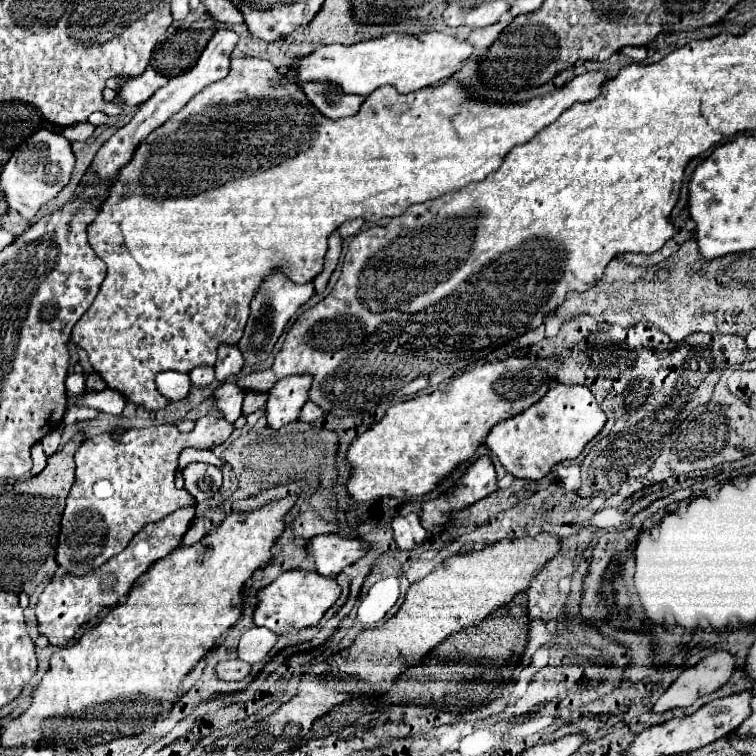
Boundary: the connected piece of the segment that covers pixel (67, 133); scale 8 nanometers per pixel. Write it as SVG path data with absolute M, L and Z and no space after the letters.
M80 122L76 125L70 125L70 127L64 127L62 135L70 141L84 141L84 139L92 137L94 131L96 131L96 127L89 122Z

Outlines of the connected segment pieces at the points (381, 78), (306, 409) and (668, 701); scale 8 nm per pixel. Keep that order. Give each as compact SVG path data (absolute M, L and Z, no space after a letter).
M438 31L422 33L418 37L390 33L388 37L370 39L370 41L356 43L356 45L318 45L312 53L302 55L302 57L294 57L290 69L296 73L298 85L304 85L310 81L328 81L328 83L336 83L344 93L368 97L372 91L376 91L382 85L392 85L398 89L398 93L412 93L412 91L436 85L436 83L448 79L450 75L454 75L462 67L462 63L468 59L470 53L472 53L472 45L468 45L462 39L438 33Z
M306 401L304 407L302 407L302 411L300 411L298 421L306 421L306 423L310 423L310 421L316 421L318 417L322 417L322 415L324 415L324 411L322 411L320 407L316 407L316 405L312 405L310 401Z
M714 651L684 673L666 689L666 693L652 707L654 713L662 713L674 707L688 707L698 697L720 689L734 673L734 655L728 651Z

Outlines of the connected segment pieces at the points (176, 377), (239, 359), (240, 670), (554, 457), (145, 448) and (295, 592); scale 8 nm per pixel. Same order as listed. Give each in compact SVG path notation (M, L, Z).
M164 371L156 377L156 389L166 399L174 399L174 401L184 399L190 389L190 377L178 371Z
M220 345L218 347L218 361L214 365L216 369L216 379L222 383L226 381L228 377L240 373L244 365L244 357L242 357L242 351L238 349L238 345Z
M236 659L236 661L220 661L216 667L218 679L242 679L250 673L250 665Z
M564 385L548 389L528 411L508 417L494 425L486 437L486 445L500 459L506 471L520 479L542 479L560 461L576 459L584 445L602 431L606 415L600 411L592 391L584 385Z
M206 415L196 421L190 433L180 433L176 425L156 425L128 429L120 439L104 433L84 441L74 455L76 479L60 521L56 563L72 575L86 575L120 553L146 523L158 521L176 509L196 507L196 499L174 485L178 455L184 447L212 451L232 431L232 423L222 415Z
M306 569L284 571L276 581L258 589L254 625L266 627L276 635L296 633L302 627L318 625L318 621L334 605L338 595L340 595L340 585L332 577L322 577L316 571L306 571Z

